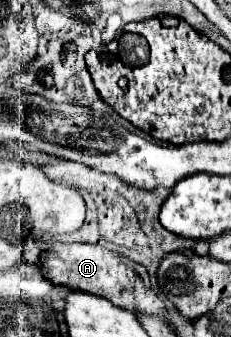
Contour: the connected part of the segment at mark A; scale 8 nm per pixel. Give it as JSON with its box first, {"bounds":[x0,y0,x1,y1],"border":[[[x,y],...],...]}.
{"bounds":[35,243,167,321],"border":[[[53,243],[49,249],[37,255],[35,263],[39,265],[43,277],[53,285],[87,291],[109,299],[117,307],[125,307],[129,311],[141,309],[145,313],[159,315],[163,321],[167,321],[163,301],[149,289],[149,277],[133,275],[133,261],[113,253],[111,249],[99,245],[83,245],[83,243]]]}

